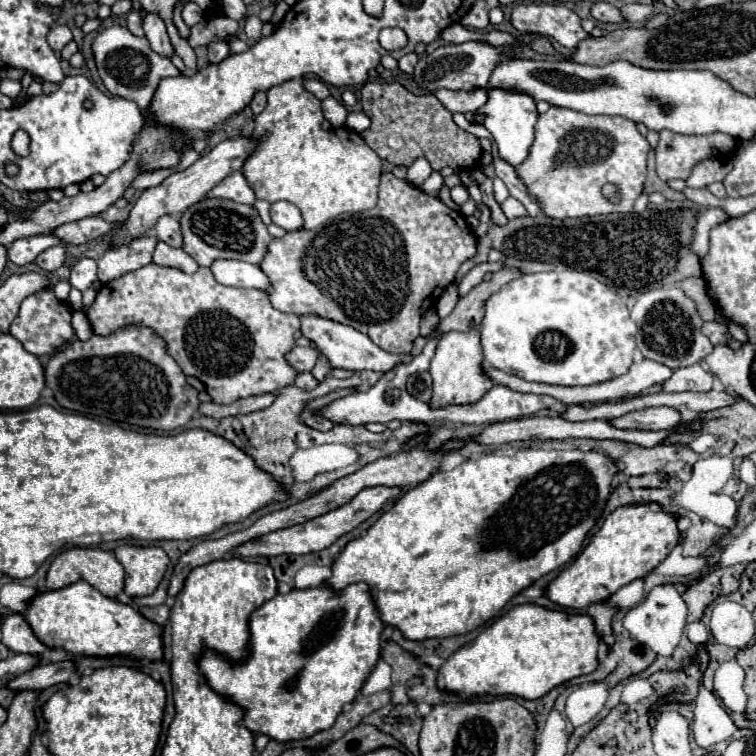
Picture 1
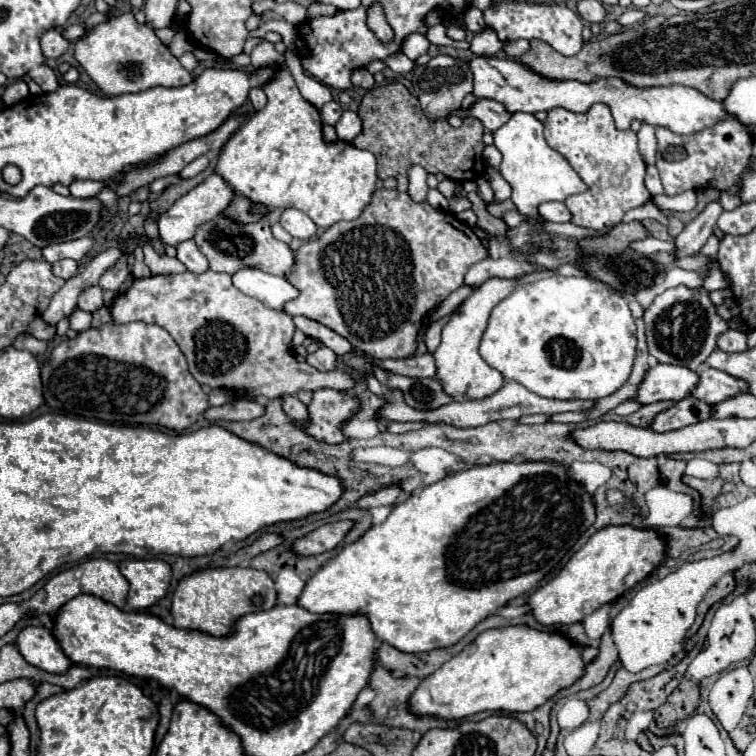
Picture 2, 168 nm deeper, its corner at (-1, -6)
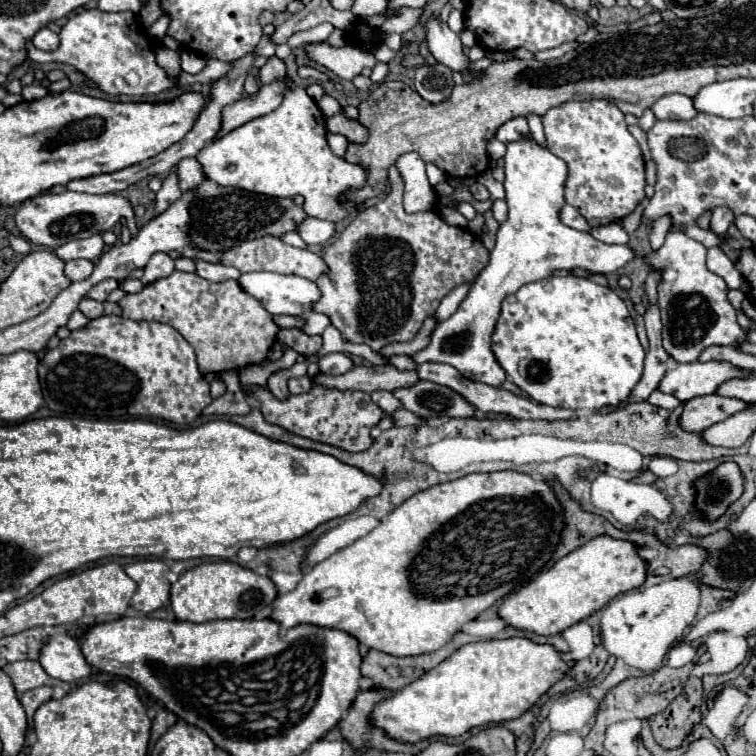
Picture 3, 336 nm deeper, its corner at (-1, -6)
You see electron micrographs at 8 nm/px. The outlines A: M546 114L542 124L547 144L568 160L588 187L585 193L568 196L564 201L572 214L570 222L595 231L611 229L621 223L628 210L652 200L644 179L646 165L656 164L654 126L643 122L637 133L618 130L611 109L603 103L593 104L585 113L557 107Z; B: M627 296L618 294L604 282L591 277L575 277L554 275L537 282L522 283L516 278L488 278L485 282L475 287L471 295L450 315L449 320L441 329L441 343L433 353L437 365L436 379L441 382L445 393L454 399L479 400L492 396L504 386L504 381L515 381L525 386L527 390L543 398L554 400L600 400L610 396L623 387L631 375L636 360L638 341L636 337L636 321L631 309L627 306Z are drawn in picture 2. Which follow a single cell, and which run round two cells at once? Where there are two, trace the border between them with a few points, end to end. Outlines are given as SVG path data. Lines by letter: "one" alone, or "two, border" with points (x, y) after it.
A: two, border (636, 133), (637, 146), (642, 160), (646, 164)
B: two, border (519, 285), (492, 309), (479, 343), (480, 355), (505, 379)

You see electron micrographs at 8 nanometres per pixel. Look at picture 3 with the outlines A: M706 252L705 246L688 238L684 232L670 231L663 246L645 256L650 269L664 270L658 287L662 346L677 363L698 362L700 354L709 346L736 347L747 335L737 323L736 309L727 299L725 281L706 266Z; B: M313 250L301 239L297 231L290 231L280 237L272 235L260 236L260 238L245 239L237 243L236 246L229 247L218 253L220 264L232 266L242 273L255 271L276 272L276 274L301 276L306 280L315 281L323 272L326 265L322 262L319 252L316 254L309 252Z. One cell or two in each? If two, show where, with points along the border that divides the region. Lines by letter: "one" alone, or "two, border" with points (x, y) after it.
A: one
B: two, border (279, 238), (289, 245), (308, 248)

